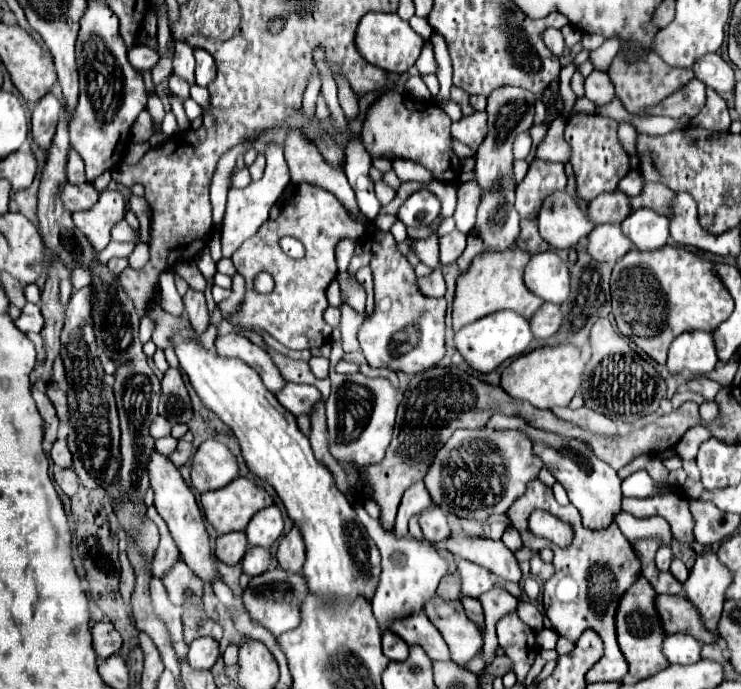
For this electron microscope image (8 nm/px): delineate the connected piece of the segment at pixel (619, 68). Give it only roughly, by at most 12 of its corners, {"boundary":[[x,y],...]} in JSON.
{"boundary":[[654,51],[630,63],[612,61],[616,97],[646,117],[688,79],[692,69],[668,67]]}

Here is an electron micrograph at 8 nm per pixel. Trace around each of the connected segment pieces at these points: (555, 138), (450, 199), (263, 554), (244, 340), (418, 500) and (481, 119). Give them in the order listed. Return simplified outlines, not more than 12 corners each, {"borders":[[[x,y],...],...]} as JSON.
{"borders":[[[556,119],[536,157],[566,163],[570,147],[564,141],[566,119]],[[432,179],[424,189],[442,203],[442,217],[452,217],[456,183]],[[248,547],[242,569],[248,577],[262,575],[272,563],[270,549]],[[238,333],[218,335],[220,355],[238,357],[268,391],[284,387],[270,355]],[[414,483],[404,491],[398,507],[394,535],[408,535],[412,515],[426,511],[432,497],[424,483]],[[486,111],[452,123],[452,137],[472,149],[484,141]]]}

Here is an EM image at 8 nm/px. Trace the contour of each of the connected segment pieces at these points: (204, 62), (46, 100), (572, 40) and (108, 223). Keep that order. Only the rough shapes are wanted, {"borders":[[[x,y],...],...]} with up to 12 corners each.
{"borders":[[[194,49],[196,83],[208,87],[216,79],[214,59]],[[44,95],[32,111],[32,137],[52,143],[62,103]],[[572,25],[562,27],[566,47],[574,47],[582,33]],[[102,191],[74,225],[96,251],[110,243],[110,229],[124,217],[124,197]]]}

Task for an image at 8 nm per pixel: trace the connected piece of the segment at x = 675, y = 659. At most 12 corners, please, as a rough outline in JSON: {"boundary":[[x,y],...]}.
{"boundary":[[686,633],[664,639],[664,655],[678,665],[700,661],[702,643]]}

